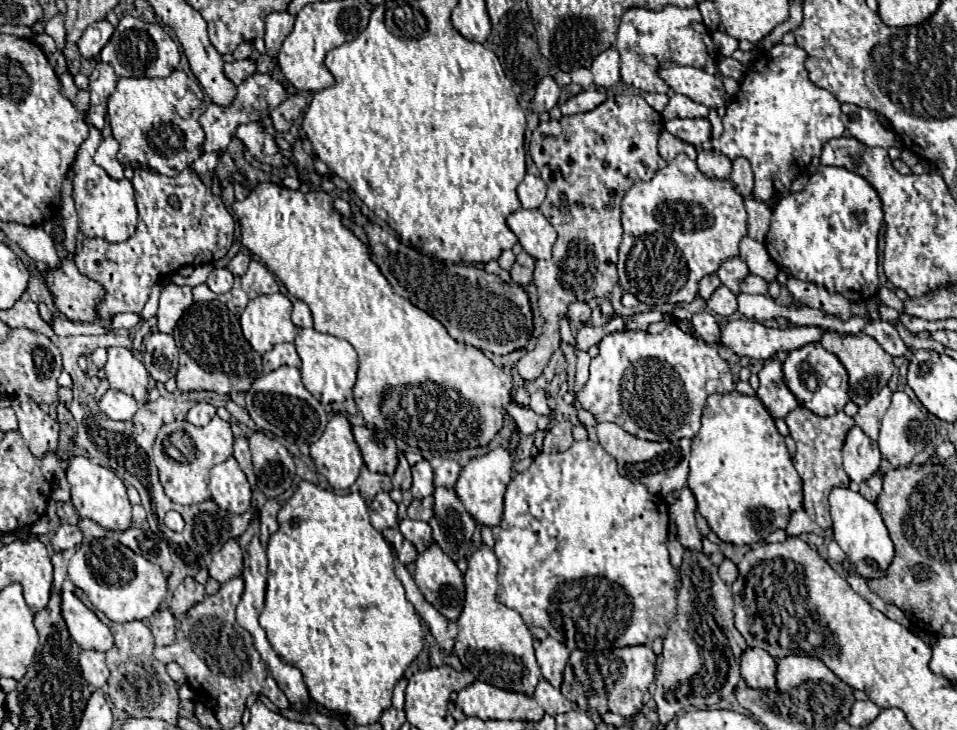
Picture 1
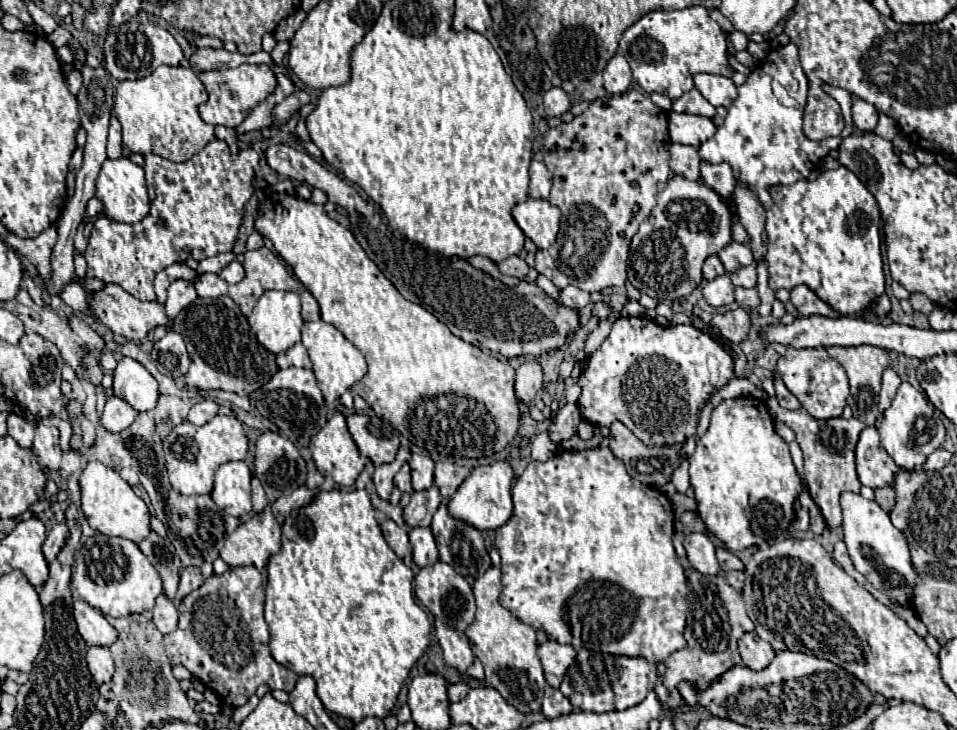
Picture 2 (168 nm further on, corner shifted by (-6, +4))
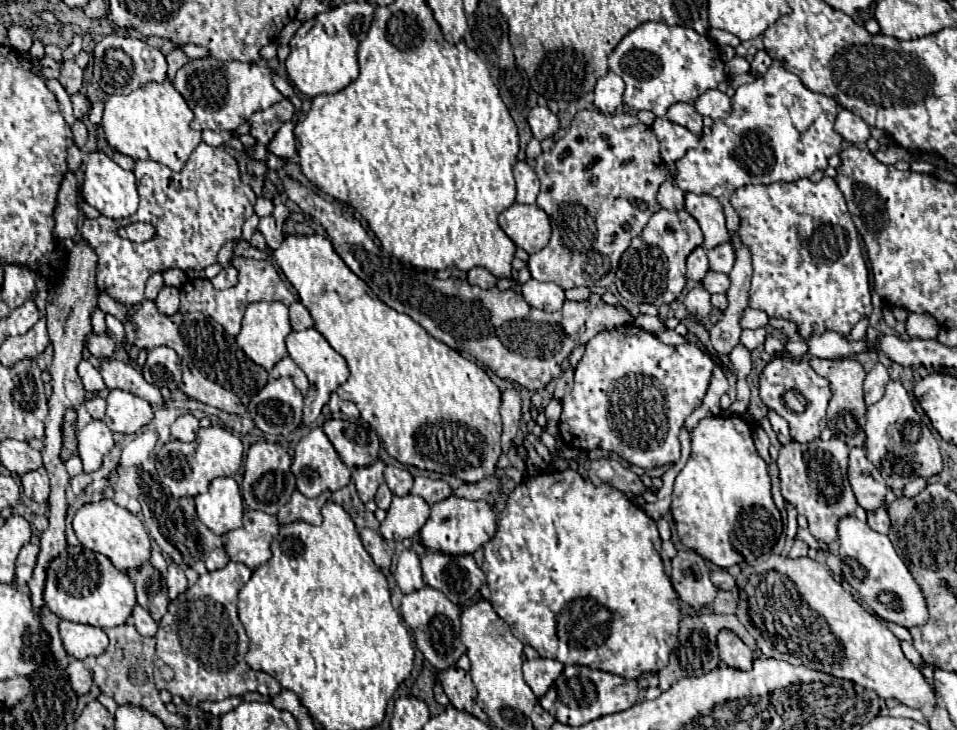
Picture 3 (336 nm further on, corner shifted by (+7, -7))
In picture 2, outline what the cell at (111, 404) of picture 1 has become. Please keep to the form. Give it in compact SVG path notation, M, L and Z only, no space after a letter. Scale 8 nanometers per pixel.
M110 397L106 401L106 407L104 407L104 413L102 413L100 421L102 421L102 427L106 431L120 433L134 423L136 415L138 413L126 401L122 401L120 397Z

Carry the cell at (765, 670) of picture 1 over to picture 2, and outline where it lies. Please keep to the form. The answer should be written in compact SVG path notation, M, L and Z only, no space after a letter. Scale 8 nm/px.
M754 631L752 633L744 633L738 641L738 649L740 649L740 657L744 661L746 667L760 671L764 669L772 659L774 659L774 649L770 643L762 641Z

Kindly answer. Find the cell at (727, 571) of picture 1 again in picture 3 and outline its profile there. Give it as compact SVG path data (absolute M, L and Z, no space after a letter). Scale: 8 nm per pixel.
M719 590L711 608L715 612L721 612L721 614L735 614L735 608L737 608L737 602L733 598L731 592L725 592L725 590Z

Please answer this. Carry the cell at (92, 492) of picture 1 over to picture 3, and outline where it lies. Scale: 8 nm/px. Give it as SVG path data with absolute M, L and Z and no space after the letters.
M109 498L83 504L73 518L73 530L85 548L105 554L123 572L131 572L149 560L151 544L143 522Z

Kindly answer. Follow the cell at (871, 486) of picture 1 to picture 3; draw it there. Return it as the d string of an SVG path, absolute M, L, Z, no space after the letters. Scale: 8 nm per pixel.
M881 506L877 510L867 512L867 524L879 534L887 534L887 530L889 530L889 514L887 514L887 510Z

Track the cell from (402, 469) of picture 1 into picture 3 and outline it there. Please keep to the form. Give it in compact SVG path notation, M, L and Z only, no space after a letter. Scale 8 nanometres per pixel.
M381 484L379 490L377 490L377 494L375 494L375 502L377 502L377 506L383 508L383 510L387 510L387 508L391 506L391 498L393 498L393 494L391 494L389 486L387 486L387 484Z

